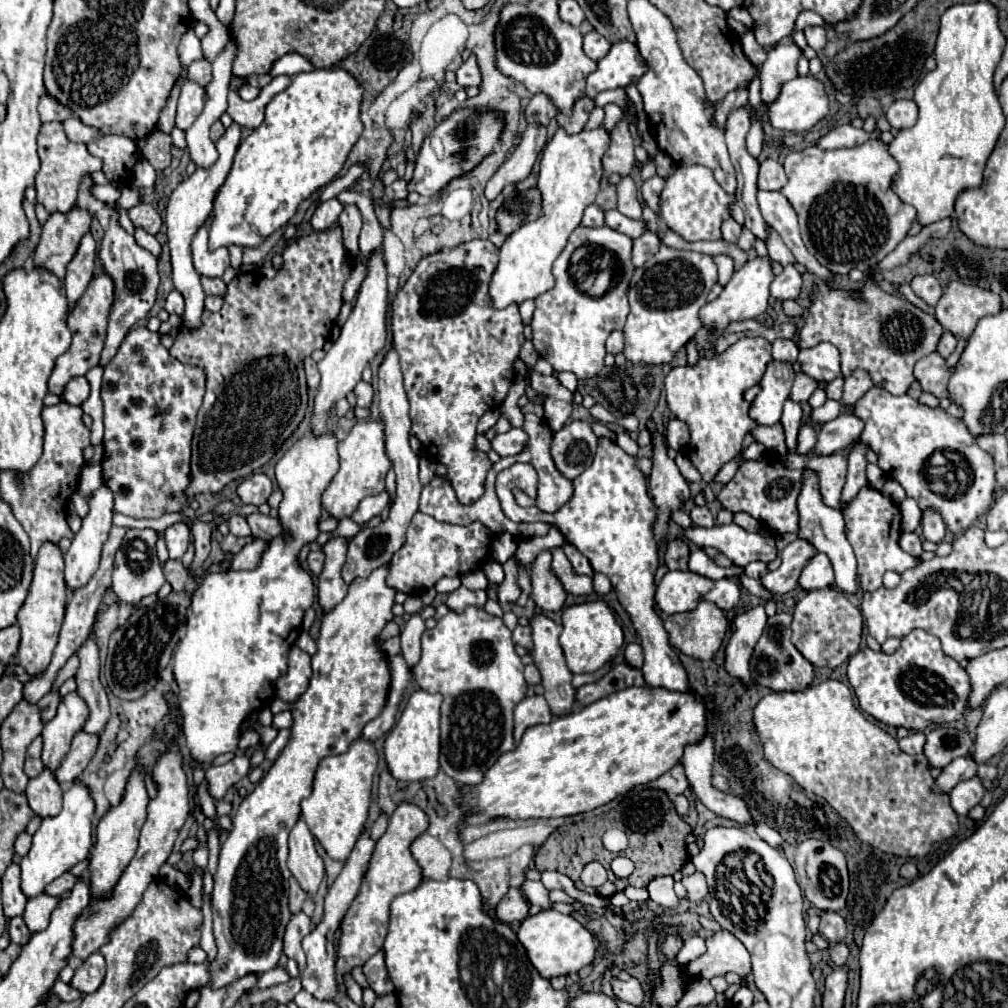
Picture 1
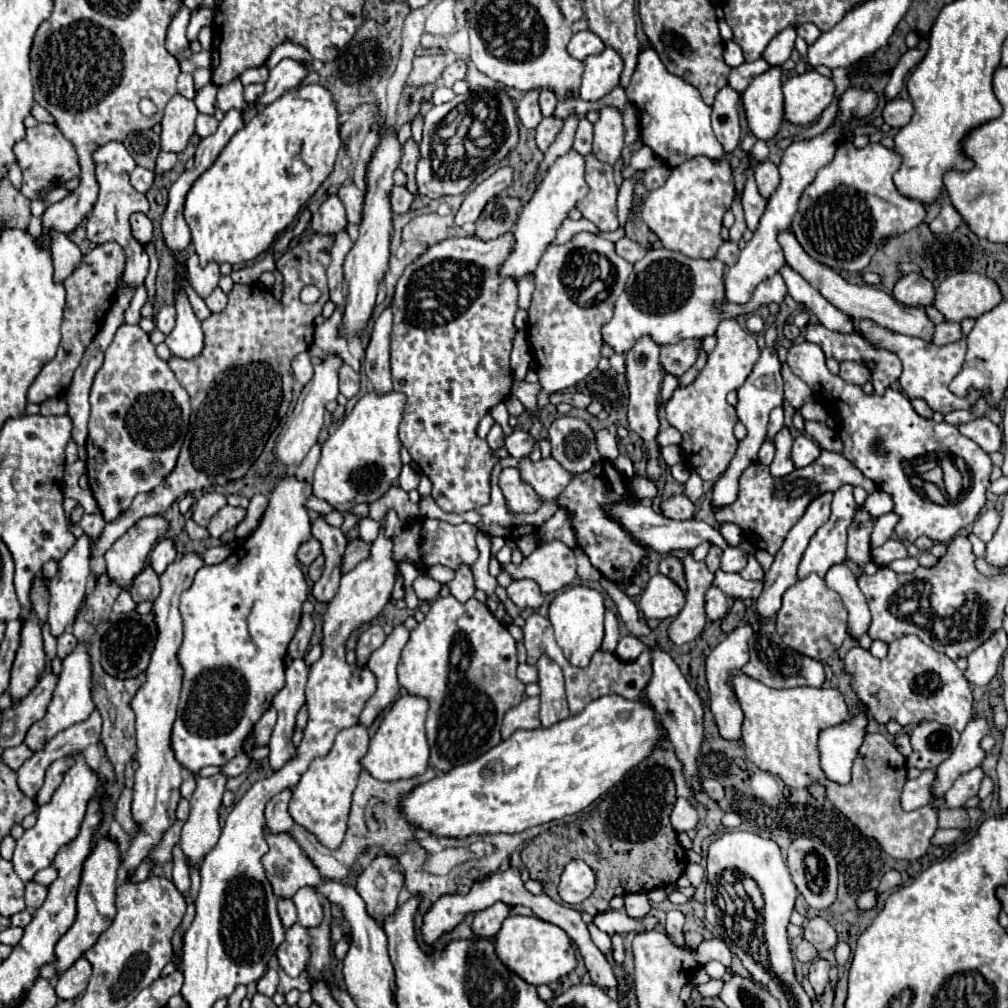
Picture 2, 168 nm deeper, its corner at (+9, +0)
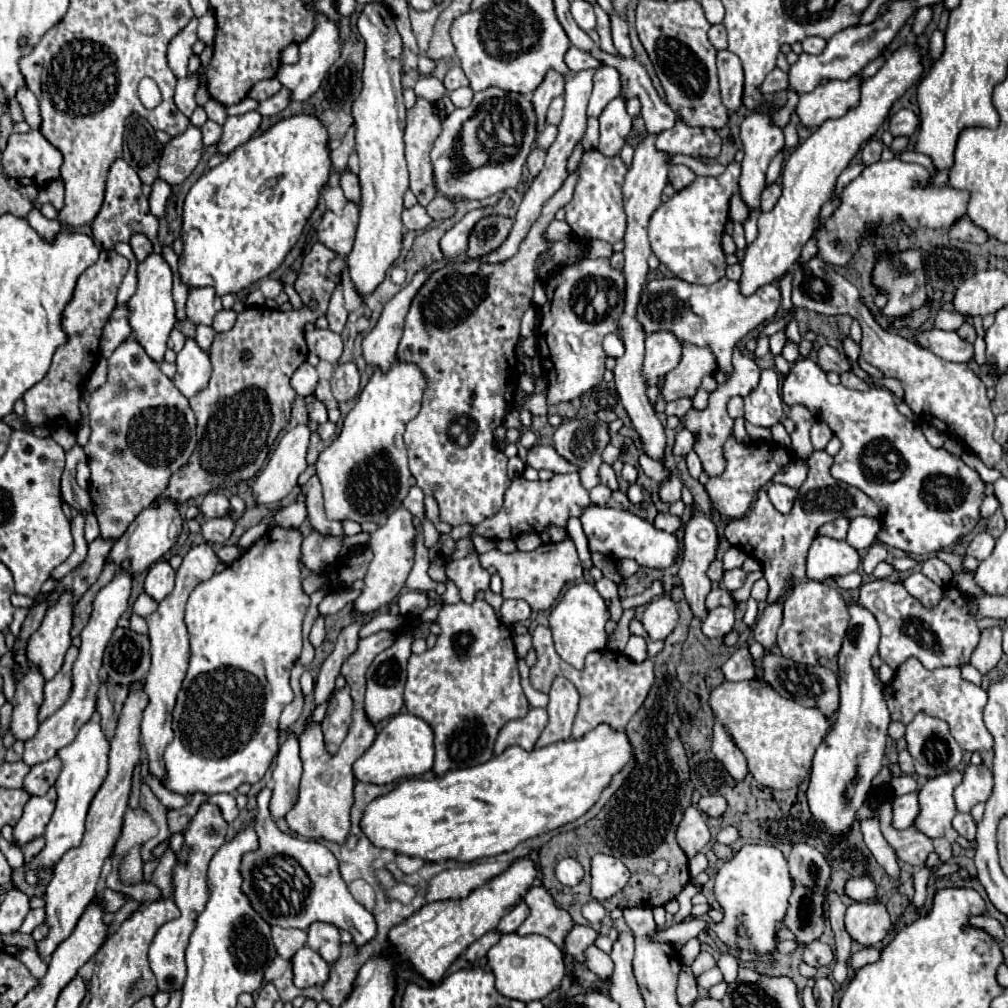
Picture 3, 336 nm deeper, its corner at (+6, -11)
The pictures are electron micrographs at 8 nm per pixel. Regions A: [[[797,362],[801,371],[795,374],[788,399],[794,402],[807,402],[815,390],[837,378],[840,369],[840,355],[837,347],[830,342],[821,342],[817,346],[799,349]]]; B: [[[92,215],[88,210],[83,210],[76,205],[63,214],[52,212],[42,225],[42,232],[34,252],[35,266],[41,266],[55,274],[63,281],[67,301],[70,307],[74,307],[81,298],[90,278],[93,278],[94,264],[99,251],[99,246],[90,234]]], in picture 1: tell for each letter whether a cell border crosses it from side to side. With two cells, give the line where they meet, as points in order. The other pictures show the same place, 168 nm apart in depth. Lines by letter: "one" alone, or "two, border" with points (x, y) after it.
A: two, border (801, 371), (810, 375), (820, 386)
B: two, border (89, 233), (79, 241), (76, 250), (66, 264), (63, 280)

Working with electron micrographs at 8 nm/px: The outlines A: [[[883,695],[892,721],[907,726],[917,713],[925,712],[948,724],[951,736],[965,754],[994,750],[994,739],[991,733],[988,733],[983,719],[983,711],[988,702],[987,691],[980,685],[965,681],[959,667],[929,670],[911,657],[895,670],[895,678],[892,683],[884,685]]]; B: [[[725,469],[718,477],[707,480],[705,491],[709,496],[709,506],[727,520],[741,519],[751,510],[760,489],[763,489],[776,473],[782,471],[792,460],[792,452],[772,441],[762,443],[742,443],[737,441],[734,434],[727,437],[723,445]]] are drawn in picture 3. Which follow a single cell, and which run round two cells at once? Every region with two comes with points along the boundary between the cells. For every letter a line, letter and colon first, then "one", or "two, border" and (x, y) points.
A: one
B: one

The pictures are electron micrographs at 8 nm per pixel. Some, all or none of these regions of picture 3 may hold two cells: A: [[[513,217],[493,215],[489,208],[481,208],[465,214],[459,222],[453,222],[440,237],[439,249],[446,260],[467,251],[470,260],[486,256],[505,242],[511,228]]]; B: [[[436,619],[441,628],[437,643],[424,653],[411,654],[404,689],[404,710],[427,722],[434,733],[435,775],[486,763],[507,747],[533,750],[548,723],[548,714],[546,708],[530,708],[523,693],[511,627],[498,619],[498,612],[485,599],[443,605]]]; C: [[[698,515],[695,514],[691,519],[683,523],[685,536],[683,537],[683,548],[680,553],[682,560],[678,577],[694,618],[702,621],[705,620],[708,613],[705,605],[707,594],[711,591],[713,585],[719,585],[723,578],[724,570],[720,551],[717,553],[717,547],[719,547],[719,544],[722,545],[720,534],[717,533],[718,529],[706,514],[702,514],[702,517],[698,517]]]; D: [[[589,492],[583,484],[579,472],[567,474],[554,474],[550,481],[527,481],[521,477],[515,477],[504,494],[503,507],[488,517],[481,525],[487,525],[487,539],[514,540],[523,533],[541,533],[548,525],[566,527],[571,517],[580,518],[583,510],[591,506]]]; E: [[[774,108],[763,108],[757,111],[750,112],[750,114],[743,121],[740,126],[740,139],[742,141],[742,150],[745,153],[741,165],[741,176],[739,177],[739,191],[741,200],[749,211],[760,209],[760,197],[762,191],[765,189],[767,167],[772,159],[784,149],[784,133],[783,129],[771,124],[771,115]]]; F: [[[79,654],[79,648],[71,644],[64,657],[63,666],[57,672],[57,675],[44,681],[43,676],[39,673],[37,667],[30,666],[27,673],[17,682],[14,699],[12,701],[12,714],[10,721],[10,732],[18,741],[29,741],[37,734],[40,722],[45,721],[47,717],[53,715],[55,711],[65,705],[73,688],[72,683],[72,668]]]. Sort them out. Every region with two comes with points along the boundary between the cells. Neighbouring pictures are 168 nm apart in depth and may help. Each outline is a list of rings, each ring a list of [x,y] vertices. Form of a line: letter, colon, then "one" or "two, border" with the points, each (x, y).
A: two, border (490, 212), (468, 234), (466, 250)
B: two, border (530, 708), (523, 716), (507, 722), (498, 731), (492, 746), (492, 753), (494, 755)
C: two, border (719, 557), (706, 570), (706, 574), (713, 584)
D: one
E: one
F: two, border (45, 682), (42, 702), (37, 712), (37, 718), (40, 721)

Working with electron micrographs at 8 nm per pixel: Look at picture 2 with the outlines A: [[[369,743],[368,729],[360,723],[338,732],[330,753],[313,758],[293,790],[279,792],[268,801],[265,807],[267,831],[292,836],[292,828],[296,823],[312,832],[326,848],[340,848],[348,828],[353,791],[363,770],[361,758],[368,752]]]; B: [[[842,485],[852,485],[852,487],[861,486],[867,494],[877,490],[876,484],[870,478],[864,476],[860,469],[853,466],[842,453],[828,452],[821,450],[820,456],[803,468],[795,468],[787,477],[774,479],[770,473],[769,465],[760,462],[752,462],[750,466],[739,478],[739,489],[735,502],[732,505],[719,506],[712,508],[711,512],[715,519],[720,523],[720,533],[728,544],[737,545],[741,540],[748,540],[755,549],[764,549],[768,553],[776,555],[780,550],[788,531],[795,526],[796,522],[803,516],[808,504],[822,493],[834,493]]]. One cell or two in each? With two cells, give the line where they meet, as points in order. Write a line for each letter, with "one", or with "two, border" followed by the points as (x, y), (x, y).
A: two, border (291, 790), (288, 811), (295, 822)
B: two, border (720, 523), (722, 521), (731, 521), (741, 530), (743, 538)

